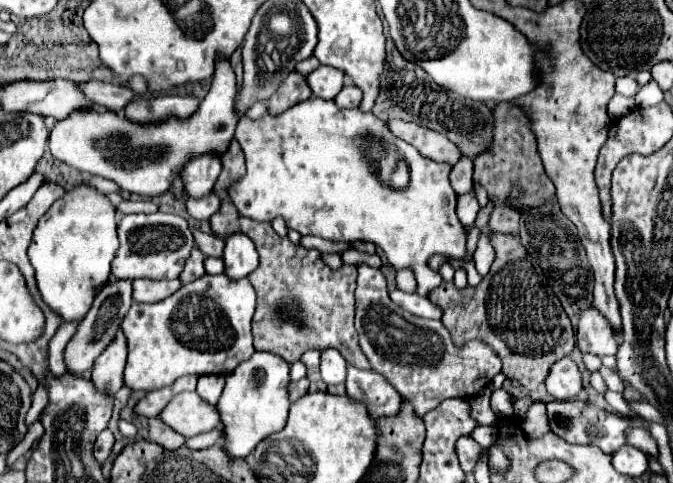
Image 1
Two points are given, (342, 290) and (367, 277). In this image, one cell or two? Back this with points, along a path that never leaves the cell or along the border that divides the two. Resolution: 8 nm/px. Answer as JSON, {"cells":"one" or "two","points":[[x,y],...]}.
{"cells":"two","points":[[357,265],[355,327],[359,334],[360,348],[371,365]]}

